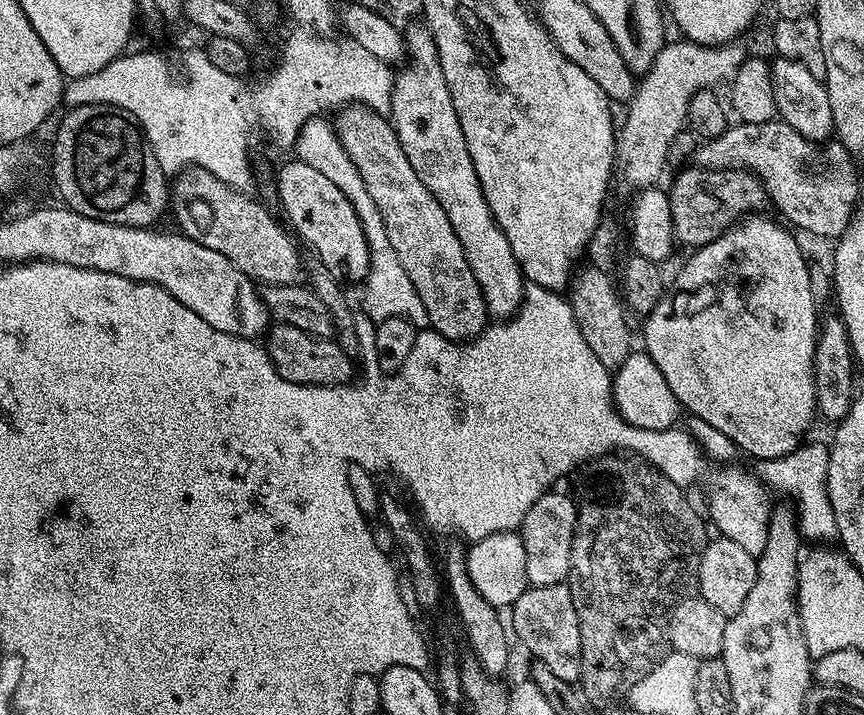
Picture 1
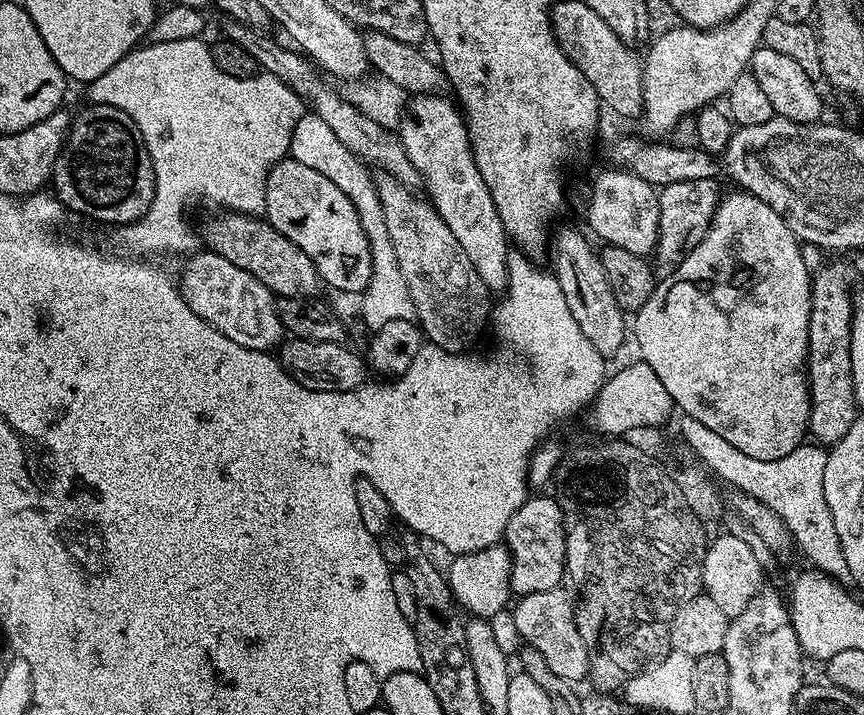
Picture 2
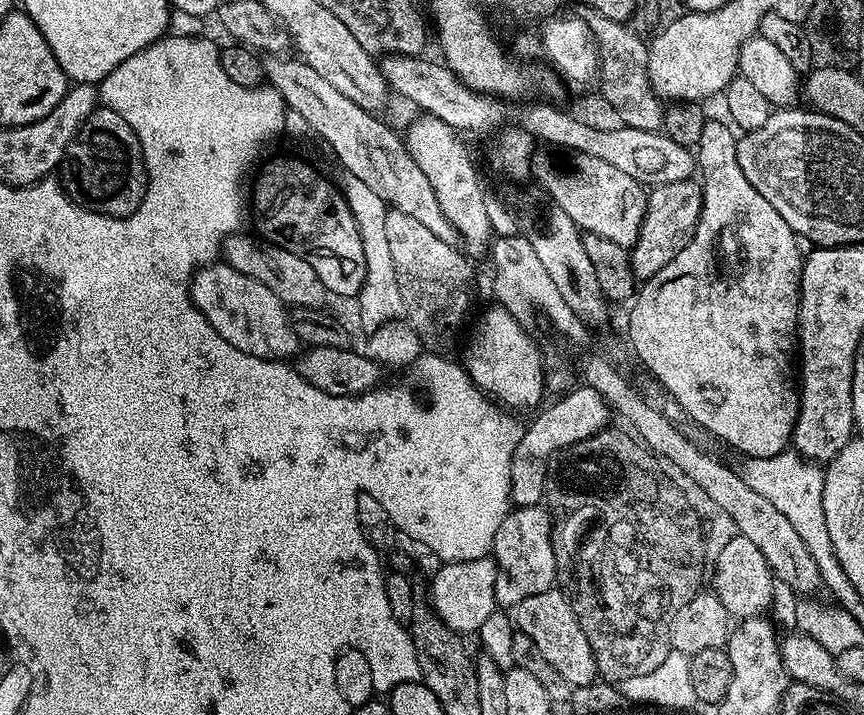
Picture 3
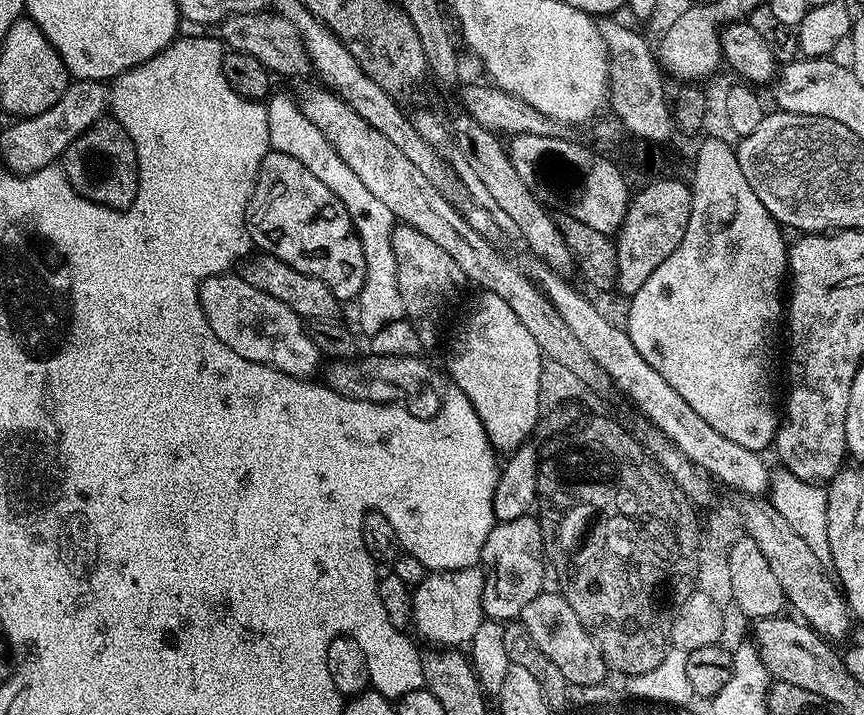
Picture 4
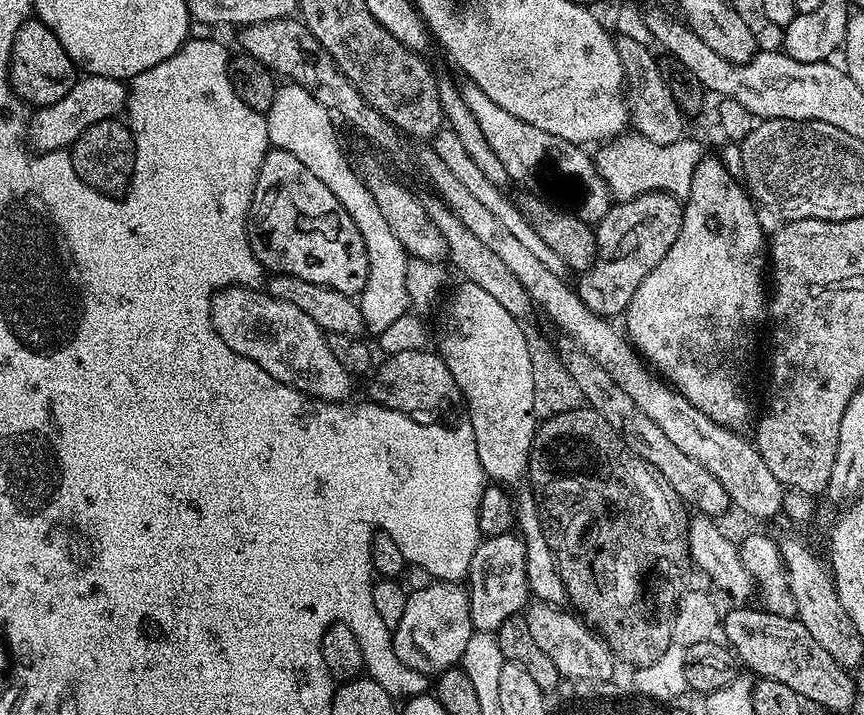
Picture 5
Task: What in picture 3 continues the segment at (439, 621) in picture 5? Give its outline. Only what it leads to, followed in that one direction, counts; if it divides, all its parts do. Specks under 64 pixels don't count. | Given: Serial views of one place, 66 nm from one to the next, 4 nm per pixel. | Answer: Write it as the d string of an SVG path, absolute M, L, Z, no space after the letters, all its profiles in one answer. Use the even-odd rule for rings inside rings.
M491 555L474 558L466 562L444 562L430 580L430 603L433 612L450 630L461 634L479 633L482 622L490 618L490 614L497 611L494 582L497 567Z

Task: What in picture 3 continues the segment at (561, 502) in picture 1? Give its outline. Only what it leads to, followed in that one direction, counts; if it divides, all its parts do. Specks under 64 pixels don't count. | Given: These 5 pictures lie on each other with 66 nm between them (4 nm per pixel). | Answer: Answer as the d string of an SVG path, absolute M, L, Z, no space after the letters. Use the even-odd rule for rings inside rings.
M540 504L526 505L524 507L513 507L509 511L508 516L502 522L502 526L498 526L498 534L494 534L490 553L498 569L494 582L494 594L496 595L496 603L501 609L515 609L516 604L522 602L522 598L531 598L533 594L547 592L557 583L553 539L554 524L552 528L552 520L548 517L548 512L544 506Z

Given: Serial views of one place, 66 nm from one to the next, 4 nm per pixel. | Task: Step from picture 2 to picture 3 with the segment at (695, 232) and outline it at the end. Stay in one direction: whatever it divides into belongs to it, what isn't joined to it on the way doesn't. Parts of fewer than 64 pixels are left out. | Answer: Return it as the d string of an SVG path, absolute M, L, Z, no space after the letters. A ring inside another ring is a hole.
M695 179L658 184L648 192L648 205L640 233L630 249L632 273L636 275L637 281L650 279L658 274L658 270L662 270L662 266L666 266L666 262L671 262L675 256L682 254L686 242L692 240L701 210L702 189Z

